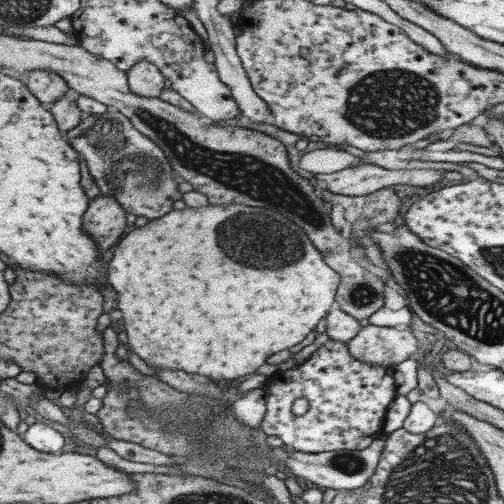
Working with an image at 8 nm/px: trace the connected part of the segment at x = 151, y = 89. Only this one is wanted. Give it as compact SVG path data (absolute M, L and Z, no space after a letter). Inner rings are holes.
M142 60L127 72L131 90L139 96L160 97L166 76L152 62Z

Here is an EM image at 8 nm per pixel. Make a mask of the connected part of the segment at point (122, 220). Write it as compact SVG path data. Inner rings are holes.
M100 194L87 210L85 230L97 240L101 256L107 256L107 252L127 236L127 212L118 200Z

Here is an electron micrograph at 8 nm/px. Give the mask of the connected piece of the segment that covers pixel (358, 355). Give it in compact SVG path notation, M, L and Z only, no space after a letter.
M367 325L361 328L346 344L355 361L387 368L394 368L397 364L403 363L417 350L417 339L414 338L410 329L395 330L393 327L385 326Z

